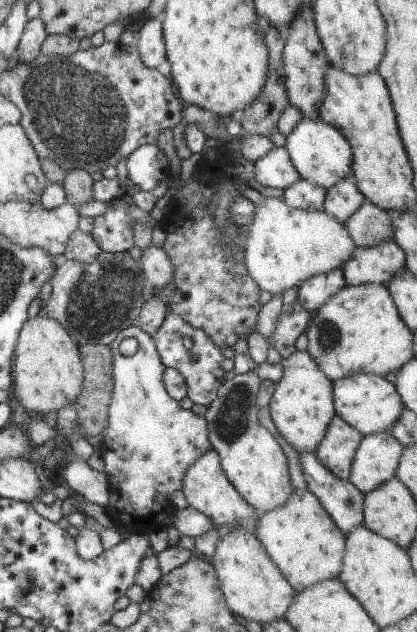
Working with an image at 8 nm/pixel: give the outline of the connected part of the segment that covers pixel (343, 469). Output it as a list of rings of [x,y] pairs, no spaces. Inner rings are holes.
[[[335,414],[321,445],[315,451],[317,459],[333,475],[343,481],[349,481],[351,465],[361,438],[362,435],[354,427]]]

